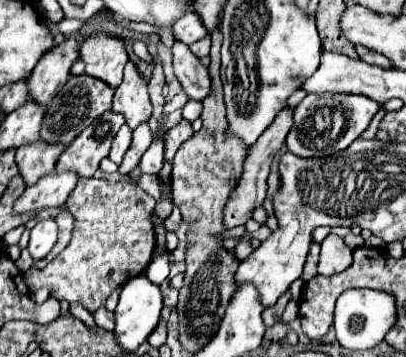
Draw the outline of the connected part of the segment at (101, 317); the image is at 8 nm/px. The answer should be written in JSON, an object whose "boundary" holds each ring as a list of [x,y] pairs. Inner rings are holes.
{"boundary":[[[100,307],[98,311],[94,311],[94,321],[96,321],[98,327],[104,327],[106,331],[110,331],[112,325],[114,325],[114,313],[110,313],[108,309]]]}

